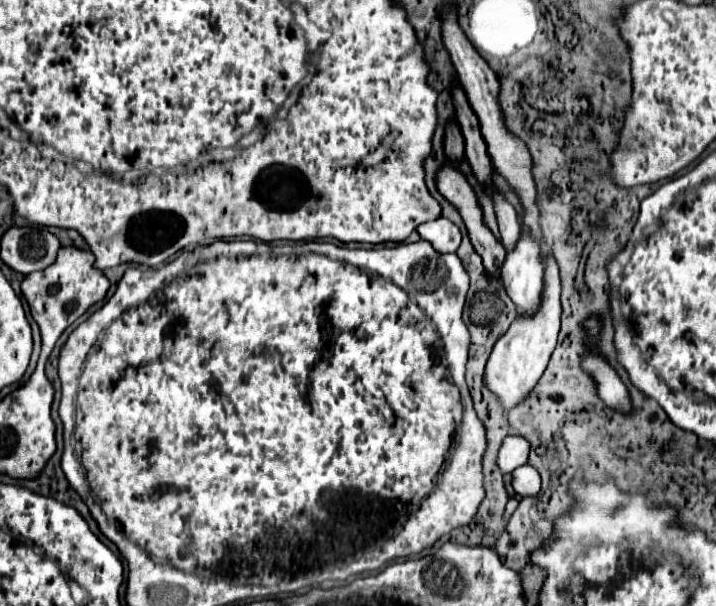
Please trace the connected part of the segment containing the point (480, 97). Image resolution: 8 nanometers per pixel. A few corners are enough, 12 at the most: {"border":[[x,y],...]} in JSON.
{"border":[[441,15],[453,59],[495,169],[527,209],[523,223],[543,245],[531,157],[503,125],[497,75]]}

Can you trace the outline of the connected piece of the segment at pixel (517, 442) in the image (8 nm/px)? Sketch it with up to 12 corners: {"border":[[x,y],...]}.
{"border":[[509,435],[499,449],[503,473],[525,465],[529,441]]}

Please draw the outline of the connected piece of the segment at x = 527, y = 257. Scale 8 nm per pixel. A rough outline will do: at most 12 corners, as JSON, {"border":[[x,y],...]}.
{"border":[[521,225],[505,255],[501,283],[519,315],[537,309],[543,289],[541,245]]}

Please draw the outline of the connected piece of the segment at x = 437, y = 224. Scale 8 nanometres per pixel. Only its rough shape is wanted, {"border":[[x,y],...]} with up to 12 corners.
{"border":[[445,217],[421,223],[417,233],[439,253],[455,253],[459,227]]}

